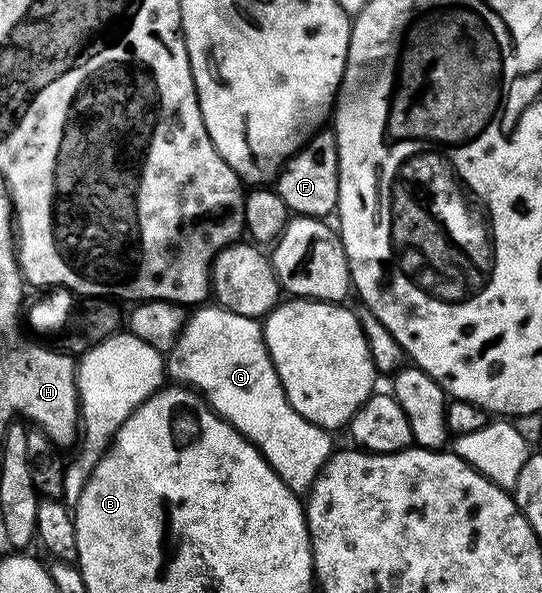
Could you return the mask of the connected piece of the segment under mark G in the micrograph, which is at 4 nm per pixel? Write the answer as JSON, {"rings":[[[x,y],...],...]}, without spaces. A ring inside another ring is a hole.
{"rings":[[[200,306],[187,317],[180,337],[166,360],[166,372],[177,385],[187,386],[201,393],[212,411],[234,426],[270,462],[270,466],[297,494],[307,493],[324,463],[334,451],[329,429],[319,428],[314,422],[302,418],[286,398],[286,390],[278,378],[278,370],[268,353],[264,341],[264,329],[259,319],[242,314],[234,314],[219,306]]]}

